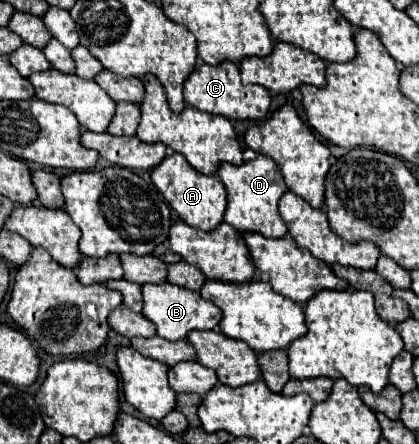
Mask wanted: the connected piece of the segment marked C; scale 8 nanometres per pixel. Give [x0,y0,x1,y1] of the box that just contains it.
[185,63,271,119]

